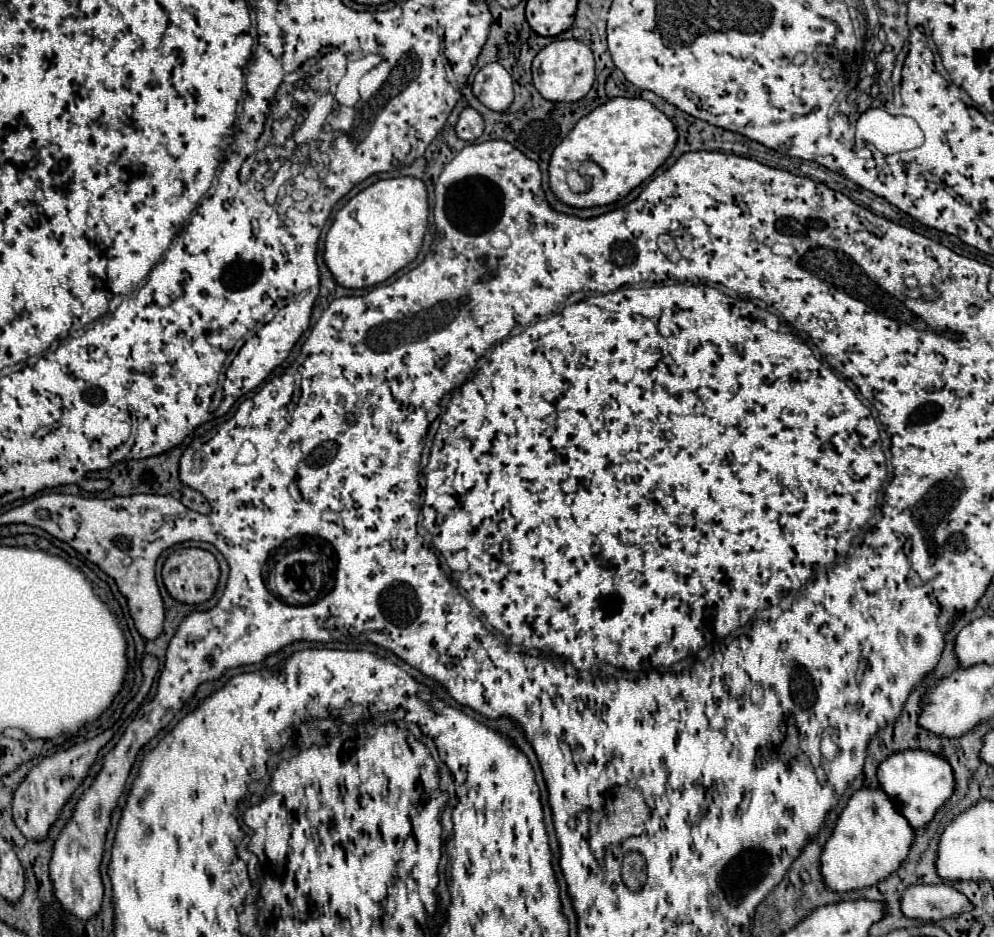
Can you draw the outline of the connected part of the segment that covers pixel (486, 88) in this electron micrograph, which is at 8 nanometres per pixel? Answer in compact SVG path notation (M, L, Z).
M485 65L473 81L475 97L493 111L505 111L513 101L513 87L509 73L499 65Z

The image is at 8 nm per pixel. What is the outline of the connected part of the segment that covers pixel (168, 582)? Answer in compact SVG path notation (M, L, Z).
M181 547L167 557L161 577L173 599L197 605L211 599L215 593L219 563L205 549Z

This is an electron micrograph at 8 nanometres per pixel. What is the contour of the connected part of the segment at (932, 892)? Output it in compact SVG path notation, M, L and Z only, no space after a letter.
M909 885L901 895L901 913L909 919L939 921L971 909L969 901L951 885Z

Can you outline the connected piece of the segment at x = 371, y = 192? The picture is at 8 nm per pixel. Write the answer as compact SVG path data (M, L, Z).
M413 177L381 179L357 193L337 211L325 237L323 261L335 283L345 289L365 289L387 281L409 265L421 249L427 215L425 185Z

